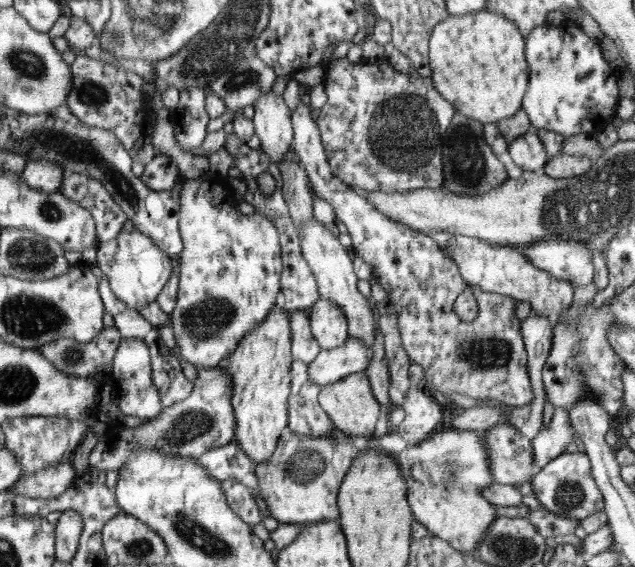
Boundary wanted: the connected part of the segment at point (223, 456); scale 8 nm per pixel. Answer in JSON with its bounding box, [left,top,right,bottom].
[198,442,261,494]

